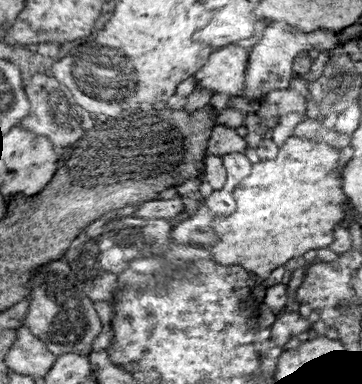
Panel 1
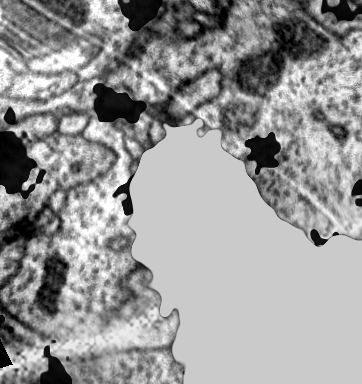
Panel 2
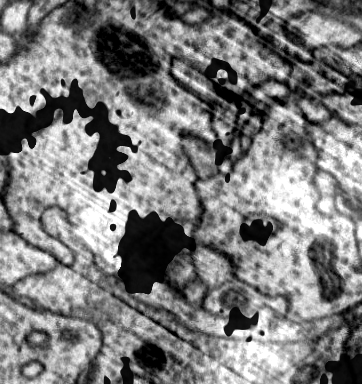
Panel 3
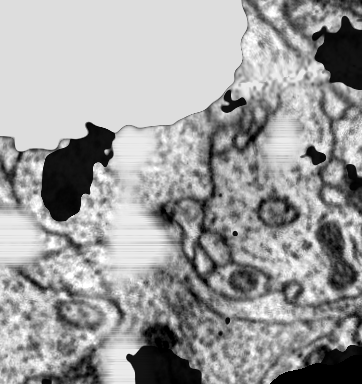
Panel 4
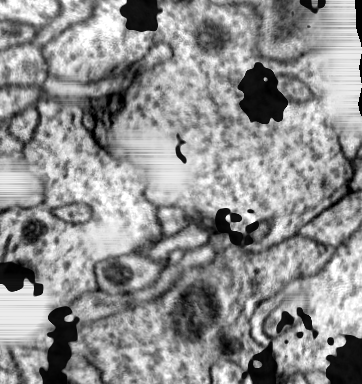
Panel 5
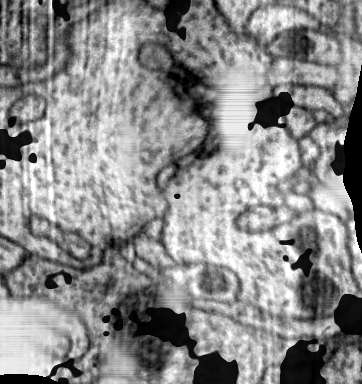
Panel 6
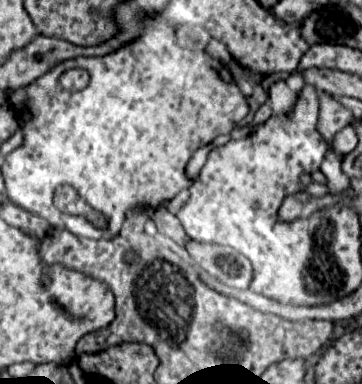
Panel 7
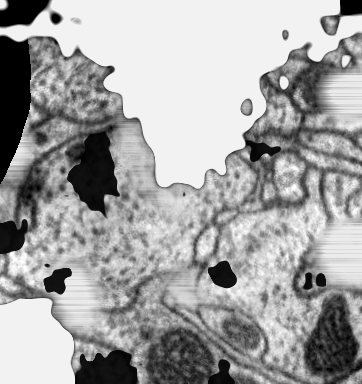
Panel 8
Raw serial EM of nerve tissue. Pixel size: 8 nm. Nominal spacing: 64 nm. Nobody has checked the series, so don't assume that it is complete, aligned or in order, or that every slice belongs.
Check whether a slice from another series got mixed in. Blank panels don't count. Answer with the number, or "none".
1

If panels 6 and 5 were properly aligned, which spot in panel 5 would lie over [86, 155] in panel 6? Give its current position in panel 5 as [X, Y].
[232, 142]

